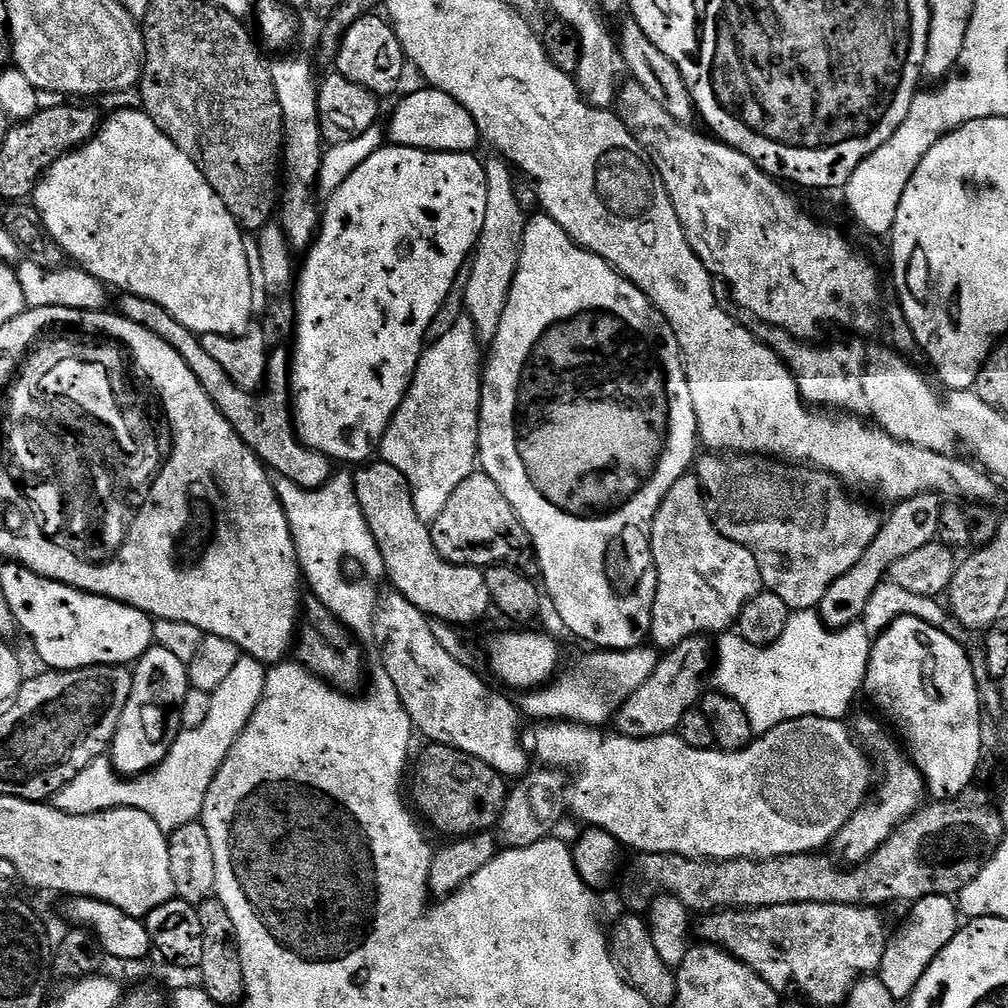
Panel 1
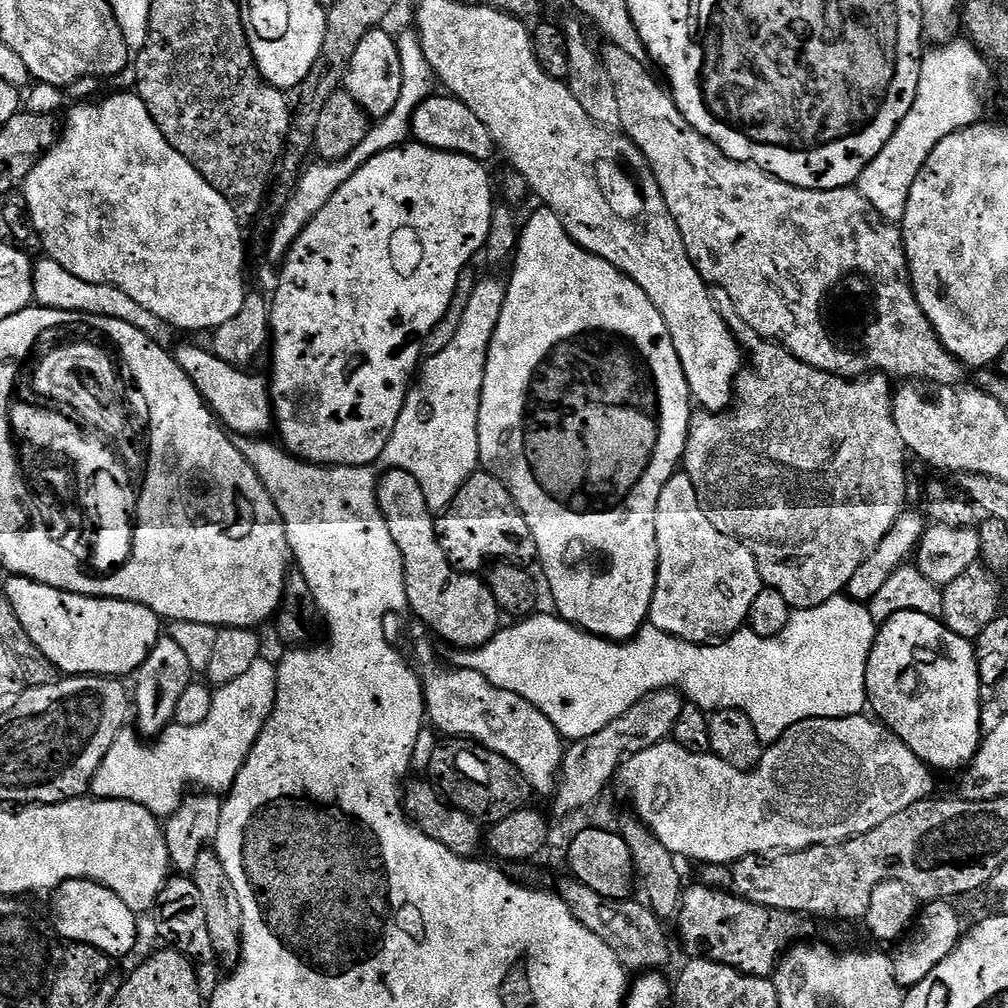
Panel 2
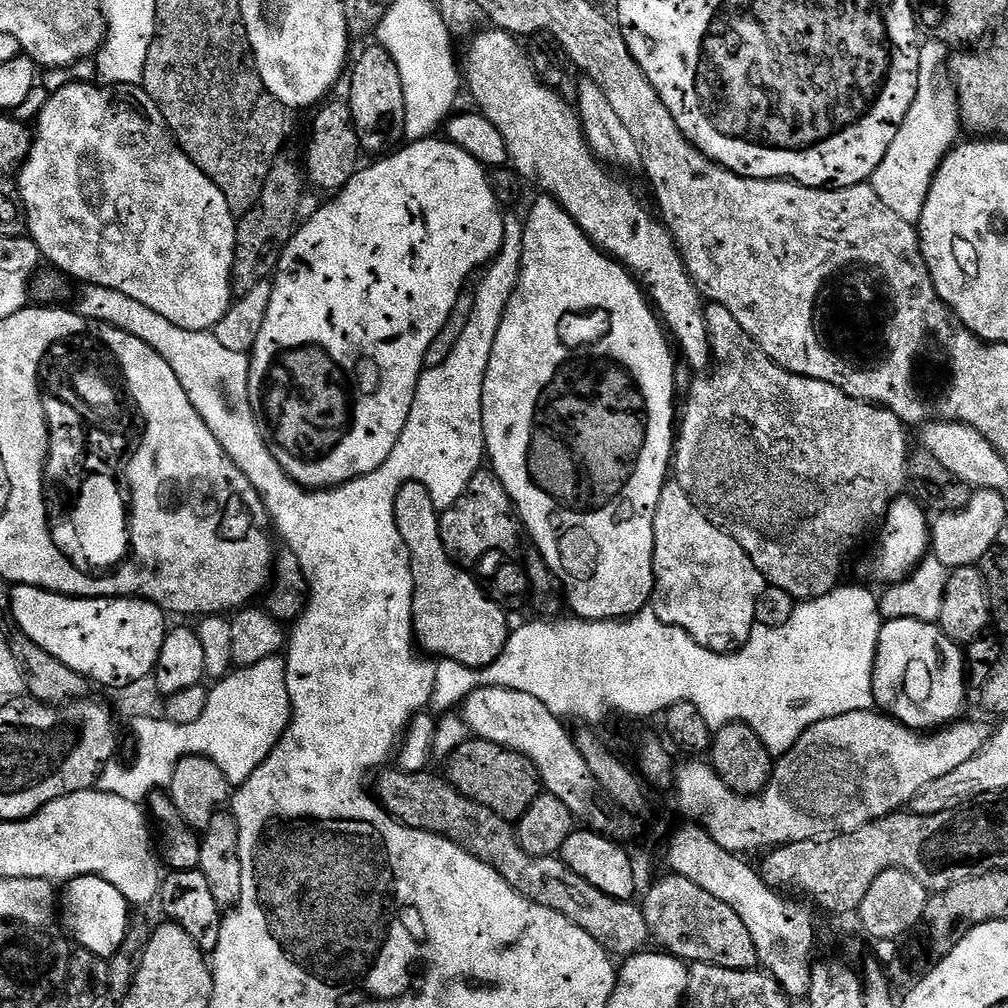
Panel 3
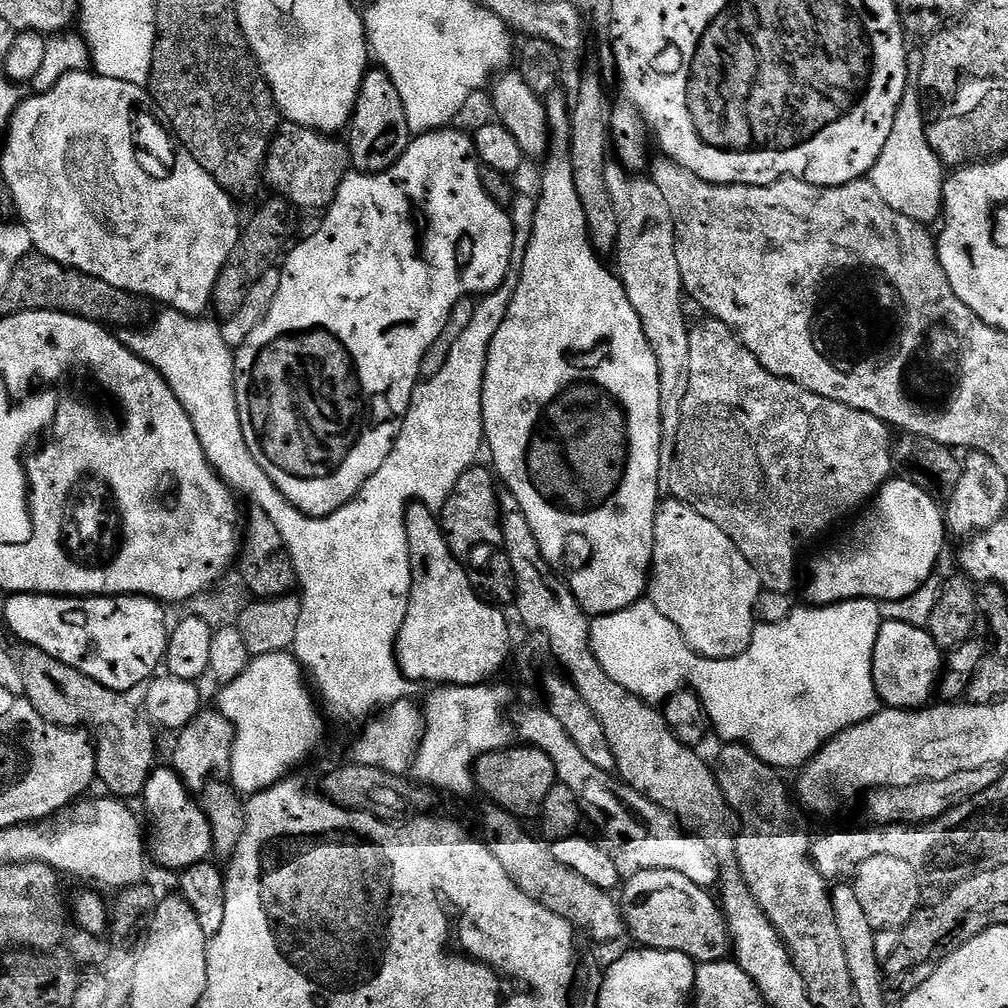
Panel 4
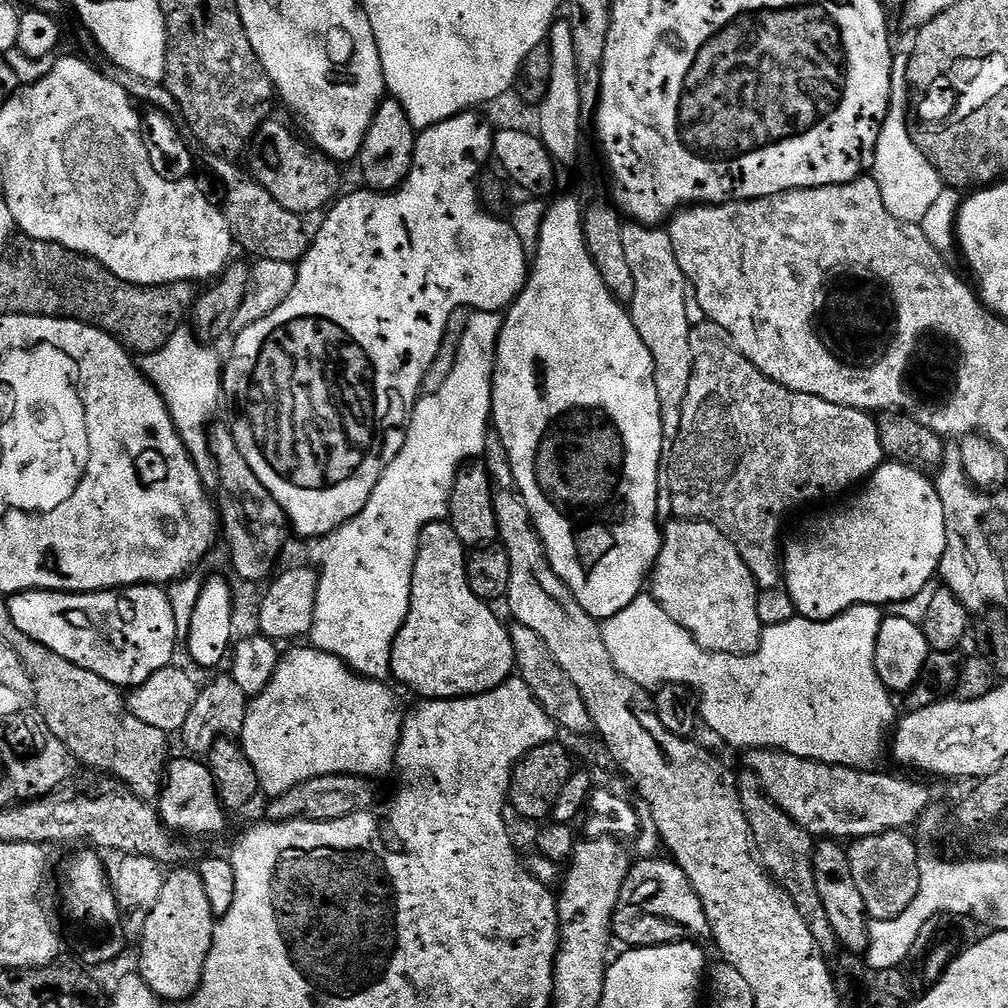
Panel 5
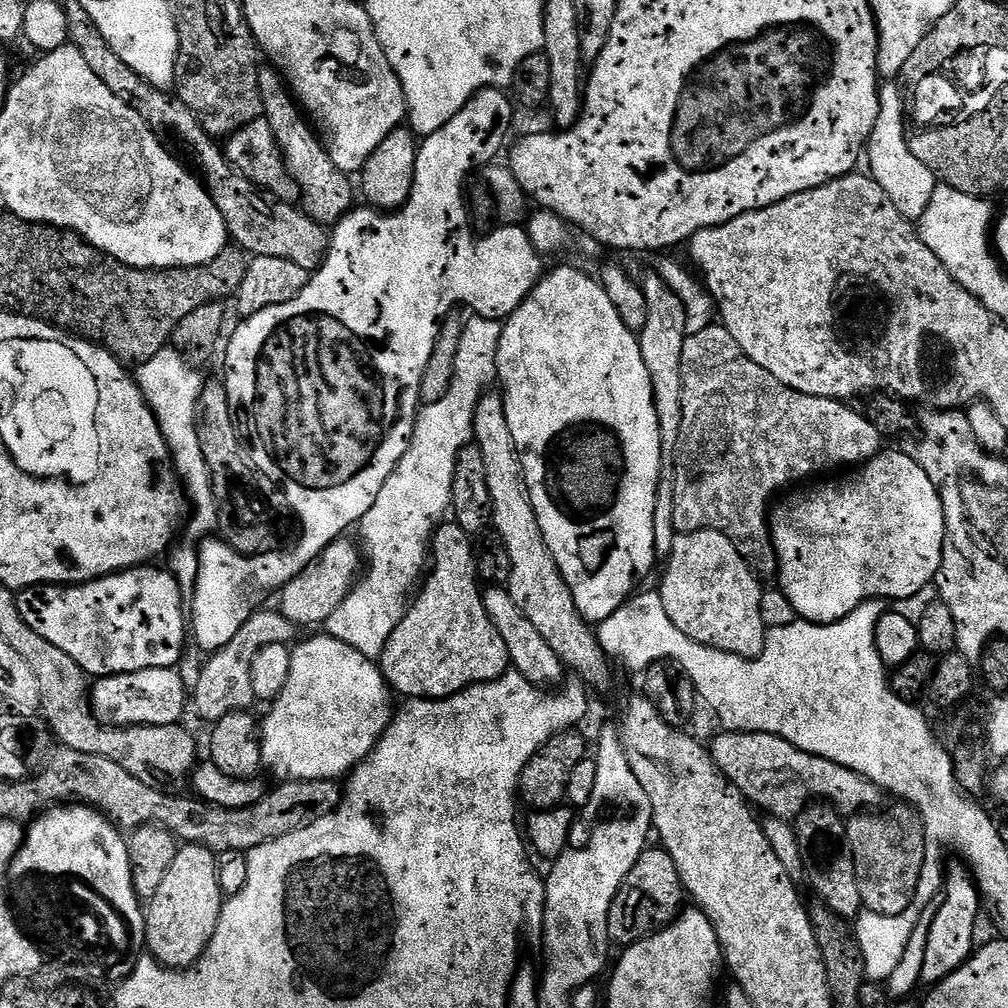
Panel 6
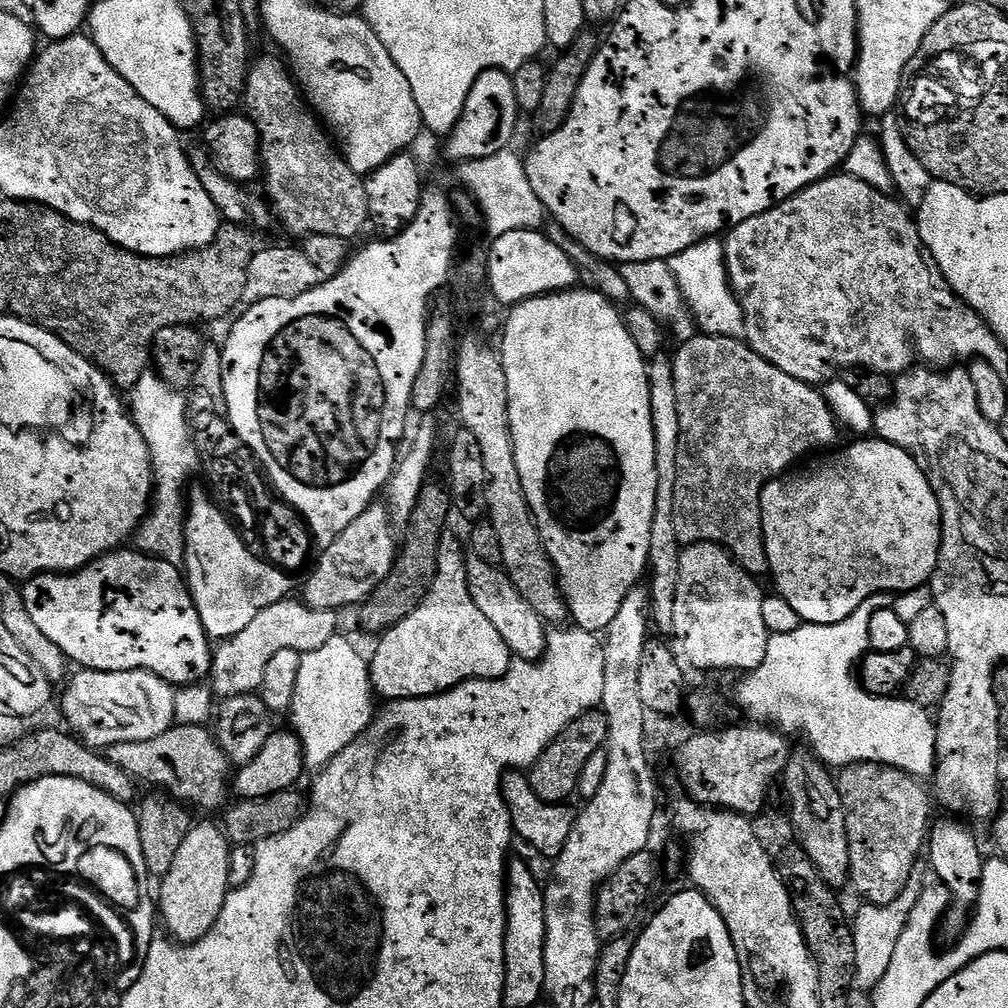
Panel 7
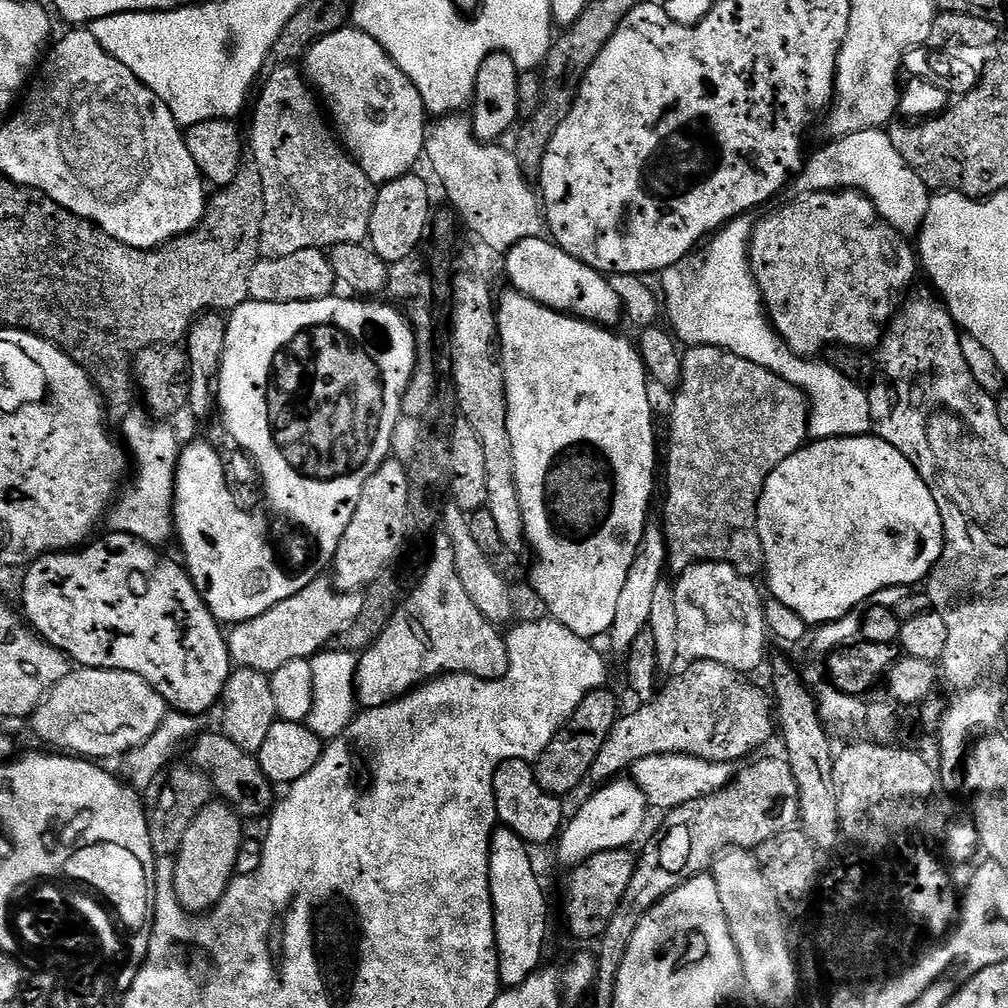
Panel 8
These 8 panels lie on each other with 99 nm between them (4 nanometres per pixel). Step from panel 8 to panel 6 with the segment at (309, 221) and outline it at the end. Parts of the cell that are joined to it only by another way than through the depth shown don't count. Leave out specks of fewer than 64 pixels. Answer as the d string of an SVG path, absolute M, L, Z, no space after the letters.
M272 66L261 67L259 86L260 86L260 89L262 90L262 98L264 99L263 119L268 120L270 122L270 130L274 130L274 138L277 140L277 142L280 143L280 149L282 150L282 154L284 155L284 161L286 162L286 166L289 168L290 171L292 171L292 176L295 178L296 183L299 184L302 189L303 211L307 212L308 215L311 216L313 220L316 220L317 222L319 222L319 224L322 224L325 226L334 226L338 221L342 219L342 217L344 217L344 215L352 211L354 207L354 201L352 201L352 188L354 192L354 184L353 184L353 181L352 181L352 184L350 181L348 181L348 180L351 180L349 173L343 172L342 170L338 170L338 166L334 166L334 162L330 158L330 154L328 153L328 151L325 150L323 143L315 127L313 127L313 125L309 123L309 121L306 119L305 113L301 111L301 109L298 107L297 101L294 99L284 77L281 76L280 73L276 71L275 67L272 67Z

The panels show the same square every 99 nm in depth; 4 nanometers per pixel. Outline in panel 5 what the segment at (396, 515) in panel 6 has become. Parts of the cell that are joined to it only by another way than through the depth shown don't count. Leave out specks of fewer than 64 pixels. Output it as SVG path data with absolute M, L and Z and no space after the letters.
M473 311L469 320L463 321L464 333L460 339L458 346L458 354L456 355L456 365L454 370L450 370L450 378L446 378L446 383L442 385L442 390L430 392L421 395L416 401L416 408L412 411L412 419L408 425L408 433L406 434L406 442L402 446L402 450L394 458L394 462L390 462L390 466L382 474L382 478L378 482L378 486L374 486L374 490L370 494L370 498L366 502L366 506L362 506L362 510L354 518L350 518L345 524L327 532L324 536L313 539L312 544L312 560L311 563L318 569L320 581L318 582L318 594L316 595L316 608L312 611L312 630L310 633L311 647L323 650L326 653L334 654L343 661L352 671L359 673L372 680L385 681L391 675L392 660L392 644L393 639L398 634L398 630L404 625L404 619L408 613L410 606L410 590L412 589L412 575L414 574L414 562L420 547L418 546L418 538L420 531L423 530L425 524L442 520L447 517L448 503L450 502L450 494L454 486L454 478L456 471L460 465L485 455L490 439L490 421L492 419L492 373L496 363L496 347L498 346L498 338L502 334L502 326L504 325L504 316L500 312L478 312Z

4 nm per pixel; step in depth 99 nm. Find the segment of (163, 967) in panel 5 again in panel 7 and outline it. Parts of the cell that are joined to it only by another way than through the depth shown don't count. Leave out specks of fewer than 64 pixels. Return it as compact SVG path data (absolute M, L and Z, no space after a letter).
M196 822L186 834L170 870L159 881L158 916L163 927L164 924L168 927L167 935L175 943L181 946L197 944L203 936L210 934L214 922L218 922L218 914L222 914L222 906L230 891L228 879L232 850L233 845L219 823Z

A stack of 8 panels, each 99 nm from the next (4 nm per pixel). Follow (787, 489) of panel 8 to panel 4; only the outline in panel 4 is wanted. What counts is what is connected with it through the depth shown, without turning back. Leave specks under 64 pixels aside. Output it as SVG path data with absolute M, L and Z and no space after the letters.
M889 479L880 487L871 505L872 517L864 520L856 528L856 537L849 544L841 546L837 552L824 556L816 564L812 577L808 580L808 596L813 605L841 604L843 600L887 600L904 599L914 594L919 587L934 576L936 563L944 552L946 537L946 516L936 505L936 500L924 488L919 488L912 480Z

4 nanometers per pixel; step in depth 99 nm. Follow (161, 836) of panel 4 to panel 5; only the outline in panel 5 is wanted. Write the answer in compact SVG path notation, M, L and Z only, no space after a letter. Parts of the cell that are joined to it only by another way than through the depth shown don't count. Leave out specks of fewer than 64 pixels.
M200 758L169 759L158 797L160 820L173 833L188 836L212 836L224 828L226 809L220 803L212 769Z

